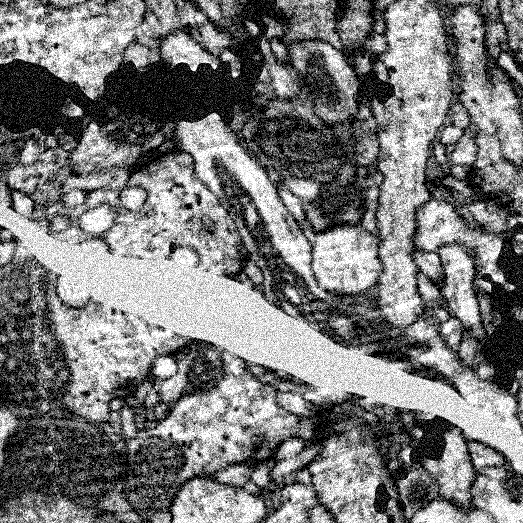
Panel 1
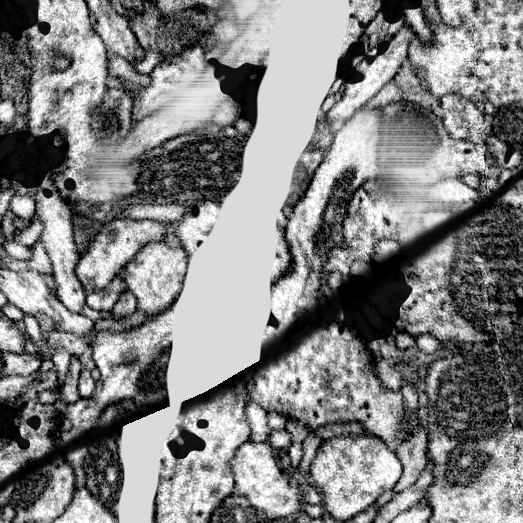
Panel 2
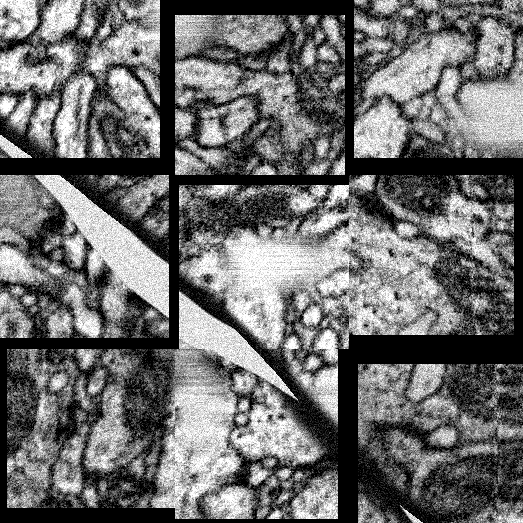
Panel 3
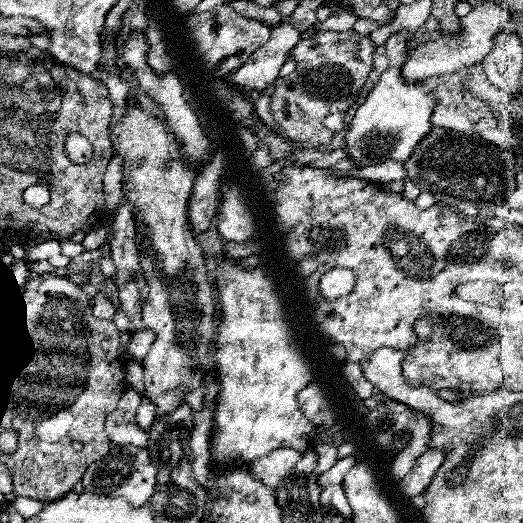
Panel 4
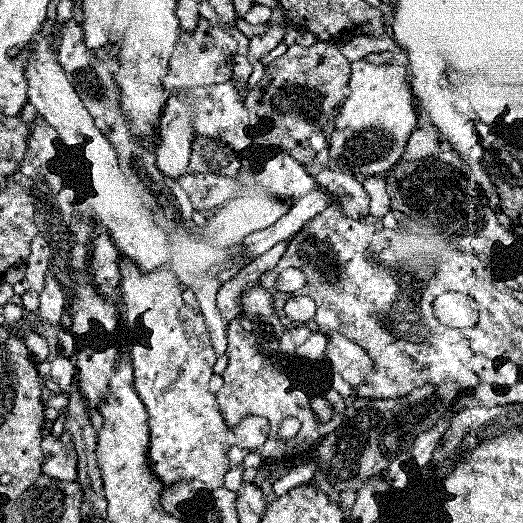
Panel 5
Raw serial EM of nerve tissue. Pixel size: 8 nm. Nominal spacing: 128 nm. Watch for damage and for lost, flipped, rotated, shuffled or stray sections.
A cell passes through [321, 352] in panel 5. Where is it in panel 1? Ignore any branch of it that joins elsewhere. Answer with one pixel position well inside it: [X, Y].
[165, 367]

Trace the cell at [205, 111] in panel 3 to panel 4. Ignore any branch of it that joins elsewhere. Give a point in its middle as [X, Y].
[259, 74]

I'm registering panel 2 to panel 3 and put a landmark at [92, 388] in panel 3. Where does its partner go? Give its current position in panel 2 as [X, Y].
[81, 387]

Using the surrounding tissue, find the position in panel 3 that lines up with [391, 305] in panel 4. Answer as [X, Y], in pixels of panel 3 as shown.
[379, 318]

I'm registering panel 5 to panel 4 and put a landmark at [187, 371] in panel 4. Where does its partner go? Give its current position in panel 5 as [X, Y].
[106, 411]

